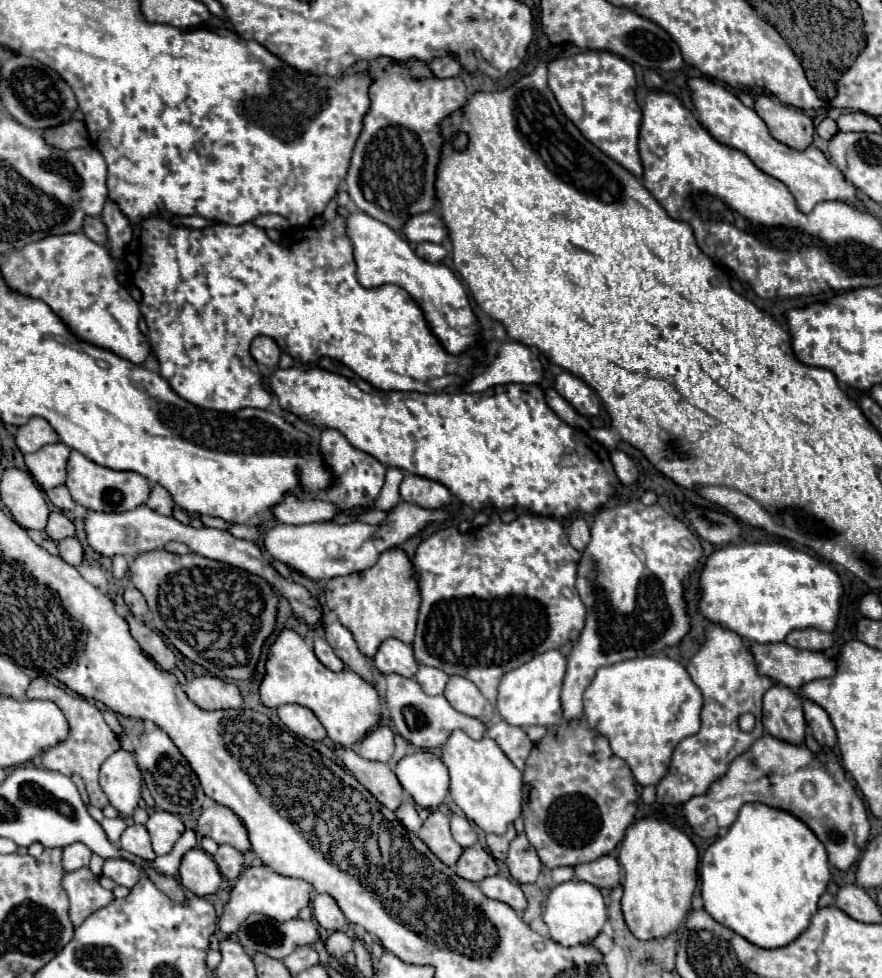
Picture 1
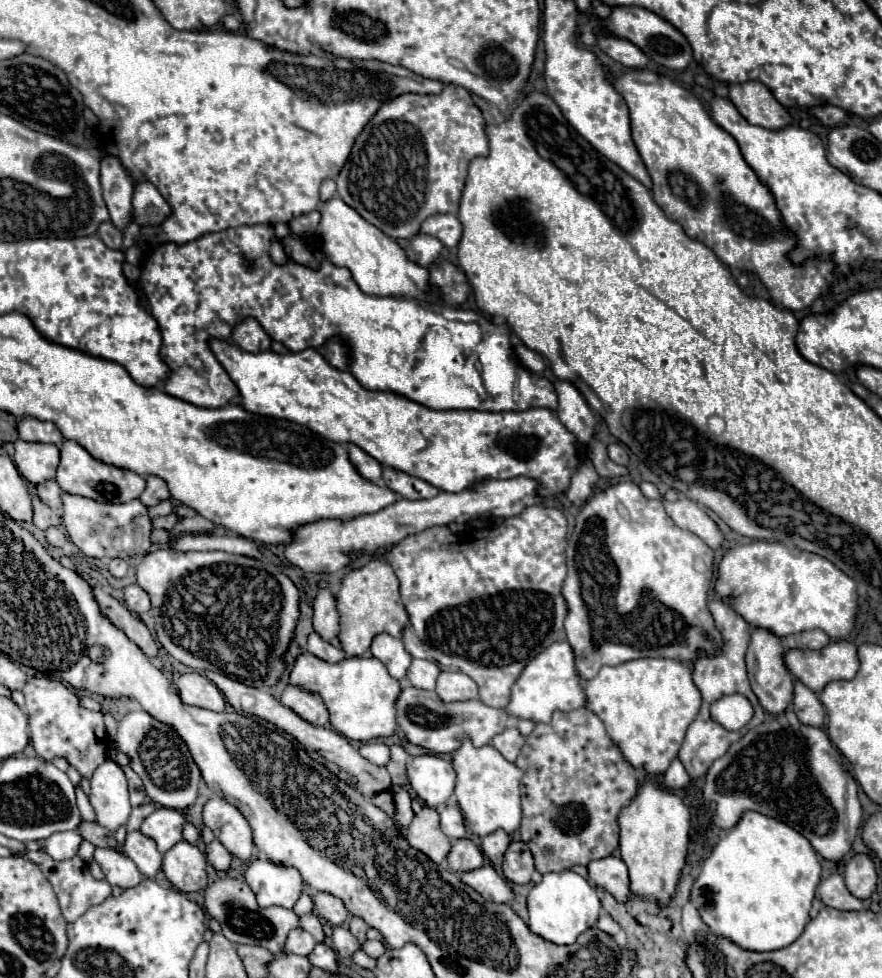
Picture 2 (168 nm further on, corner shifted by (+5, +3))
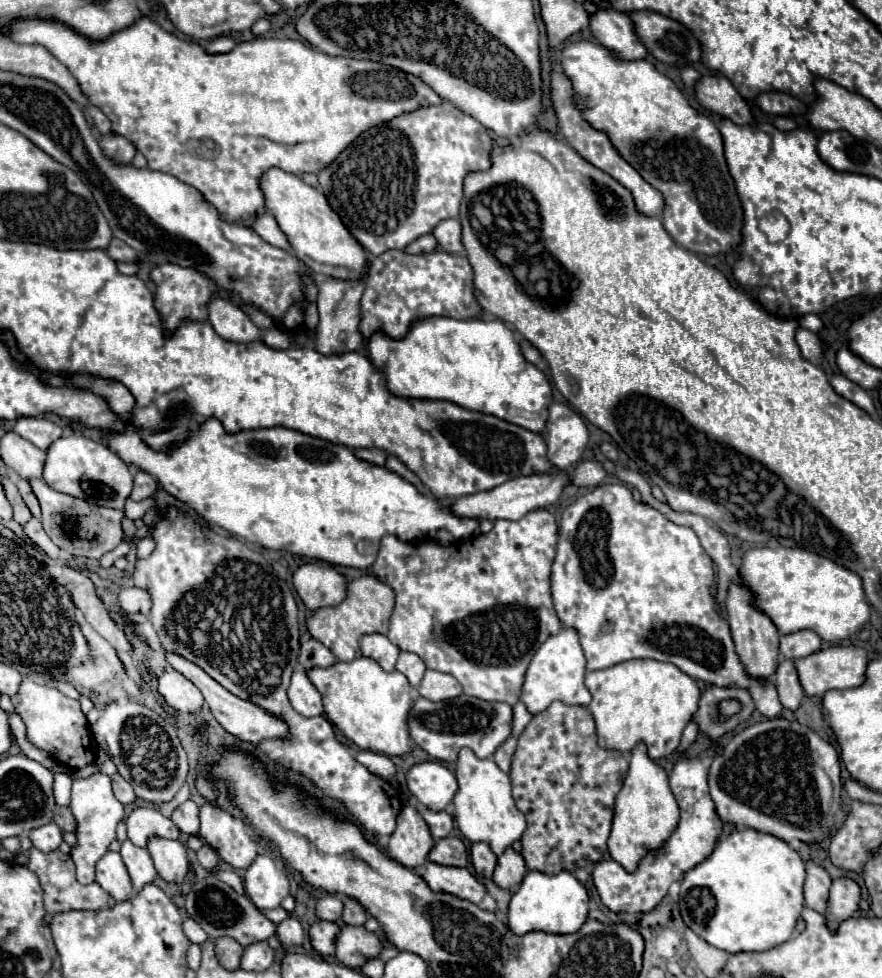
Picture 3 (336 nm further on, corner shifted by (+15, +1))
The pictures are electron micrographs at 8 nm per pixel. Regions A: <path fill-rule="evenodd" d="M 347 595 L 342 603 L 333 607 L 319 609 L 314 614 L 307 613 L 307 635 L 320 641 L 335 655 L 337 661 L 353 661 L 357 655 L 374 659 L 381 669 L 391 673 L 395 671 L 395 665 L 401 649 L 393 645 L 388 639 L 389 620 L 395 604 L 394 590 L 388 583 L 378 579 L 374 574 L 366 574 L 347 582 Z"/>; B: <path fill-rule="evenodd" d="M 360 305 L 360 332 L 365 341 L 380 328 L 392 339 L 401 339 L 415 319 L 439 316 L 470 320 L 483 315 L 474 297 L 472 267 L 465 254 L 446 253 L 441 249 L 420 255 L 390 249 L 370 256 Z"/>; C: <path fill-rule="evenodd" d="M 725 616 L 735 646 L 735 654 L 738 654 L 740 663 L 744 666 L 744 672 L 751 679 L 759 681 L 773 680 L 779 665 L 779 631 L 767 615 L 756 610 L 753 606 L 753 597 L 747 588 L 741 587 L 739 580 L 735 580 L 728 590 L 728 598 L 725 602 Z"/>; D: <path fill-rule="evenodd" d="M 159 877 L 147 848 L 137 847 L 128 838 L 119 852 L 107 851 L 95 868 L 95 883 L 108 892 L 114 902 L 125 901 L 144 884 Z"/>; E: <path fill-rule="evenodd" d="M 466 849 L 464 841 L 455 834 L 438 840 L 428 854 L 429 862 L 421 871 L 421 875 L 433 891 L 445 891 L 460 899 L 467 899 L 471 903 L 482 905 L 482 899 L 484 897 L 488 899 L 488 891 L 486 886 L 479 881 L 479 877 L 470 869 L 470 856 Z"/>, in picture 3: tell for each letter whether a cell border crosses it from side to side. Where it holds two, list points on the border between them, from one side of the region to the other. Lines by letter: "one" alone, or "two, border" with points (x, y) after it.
A: two, border (386, 635), (377, 632), (364, 634), (358, 642), (360, 654)
B: one
C: one
D: two, border (119, 852), (127, 872), (134, 892)
E: two, border (429, 862), (449, 866), (468, 867)

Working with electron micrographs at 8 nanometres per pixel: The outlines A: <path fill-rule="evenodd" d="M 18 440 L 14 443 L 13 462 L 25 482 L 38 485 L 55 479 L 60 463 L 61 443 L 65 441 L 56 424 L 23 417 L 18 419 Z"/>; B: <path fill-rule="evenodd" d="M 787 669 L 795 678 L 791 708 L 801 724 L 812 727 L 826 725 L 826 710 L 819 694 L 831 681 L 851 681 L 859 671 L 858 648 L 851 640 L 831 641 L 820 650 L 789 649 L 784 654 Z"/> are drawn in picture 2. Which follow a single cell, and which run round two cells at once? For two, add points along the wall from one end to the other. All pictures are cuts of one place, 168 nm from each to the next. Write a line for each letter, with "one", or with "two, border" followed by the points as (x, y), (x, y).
A: two, border (19, 438), (27, 441), (52, 443), (58, 446)
B: two, border (795, 679), (798, 678), (818, 694)

